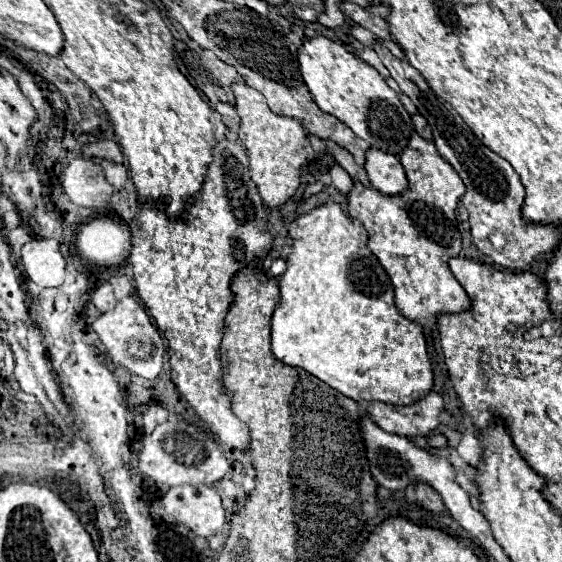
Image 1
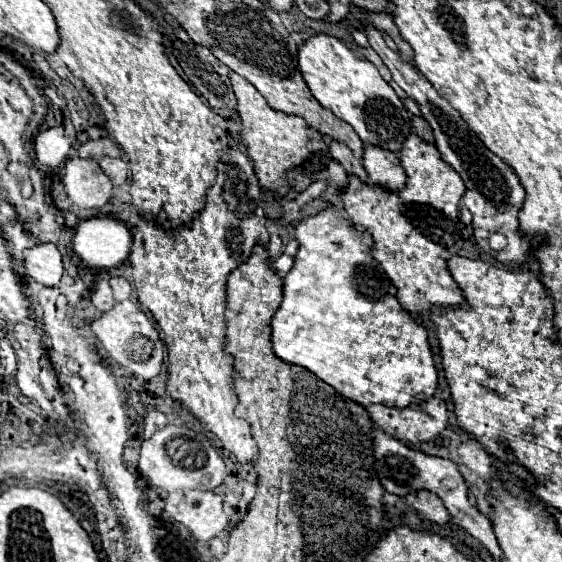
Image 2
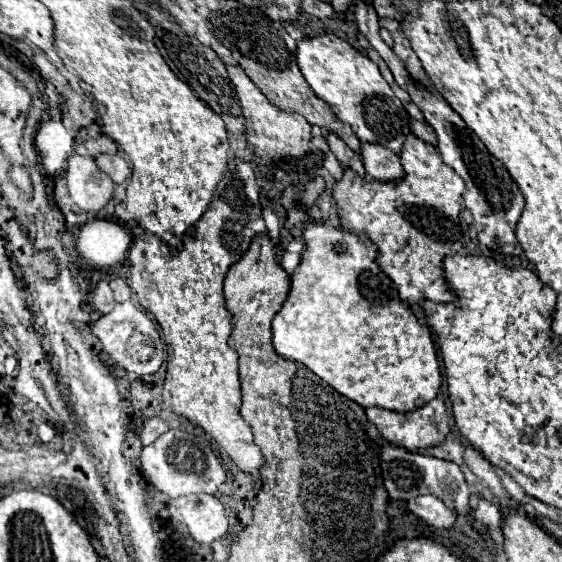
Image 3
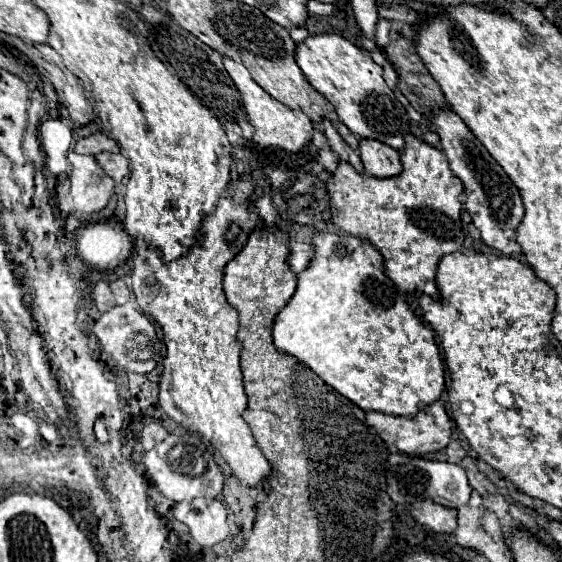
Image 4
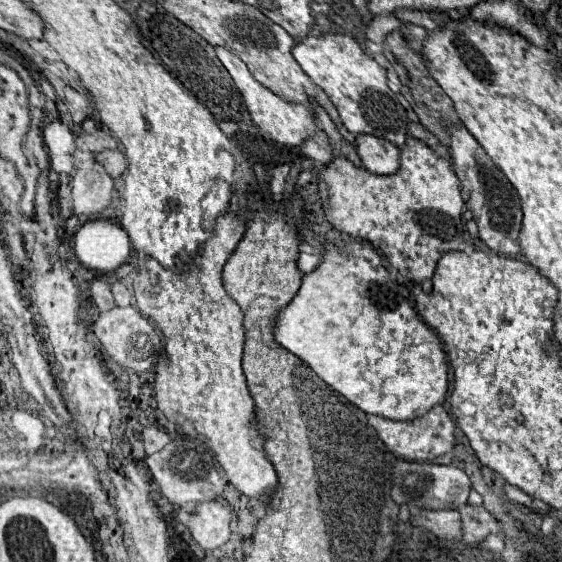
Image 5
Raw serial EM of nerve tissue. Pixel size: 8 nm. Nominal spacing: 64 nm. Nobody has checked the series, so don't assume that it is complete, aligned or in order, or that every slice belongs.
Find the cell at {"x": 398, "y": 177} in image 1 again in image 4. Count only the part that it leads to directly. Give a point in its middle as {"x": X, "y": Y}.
{"x": 380, "y": 160}

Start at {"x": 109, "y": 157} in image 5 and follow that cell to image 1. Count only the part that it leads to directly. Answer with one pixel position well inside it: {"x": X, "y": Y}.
{"x": 116, "y": 174}

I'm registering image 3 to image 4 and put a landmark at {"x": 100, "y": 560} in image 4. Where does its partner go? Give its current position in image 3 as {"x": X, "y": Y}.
{"x": 100, "y": 560}

